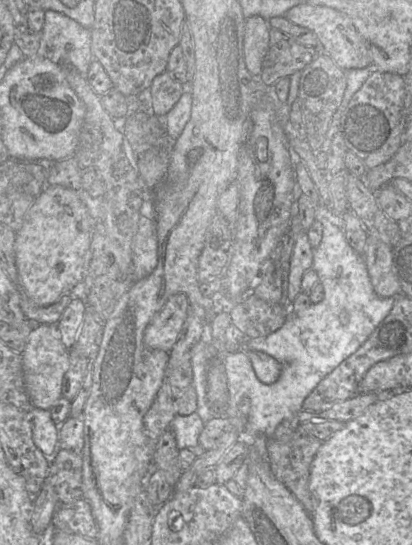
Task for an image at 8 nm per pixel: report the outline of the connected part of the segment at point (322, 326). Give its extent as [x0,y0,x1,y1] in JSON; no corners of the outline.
[190,219,396,437]

